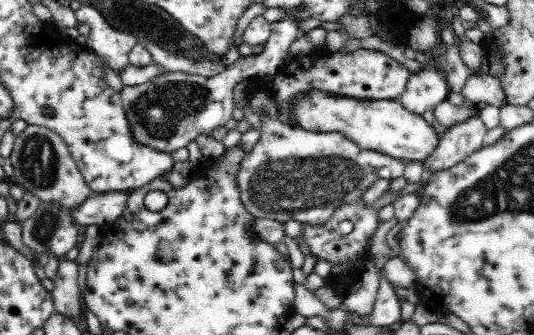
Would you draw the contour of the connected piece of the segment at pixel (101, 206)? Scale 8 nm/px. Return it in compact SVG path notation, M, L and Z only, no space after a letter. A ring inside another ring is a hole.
M130 189L93 192L75 208L73 218L78 225L114 223L125 212L130 192Z

